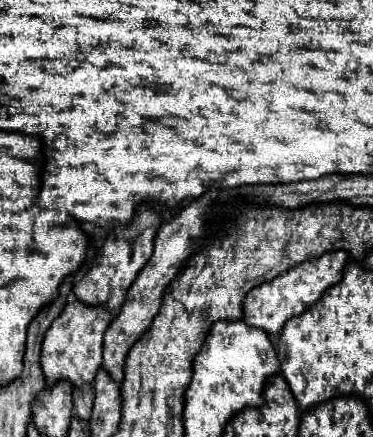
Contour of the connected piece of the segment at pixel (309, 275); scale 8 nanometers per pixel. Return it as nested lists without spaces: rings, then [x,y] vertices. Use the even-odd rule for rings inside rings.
[[[331,251],[321,257],[303,261],[301,265],[287,269],[273,281],[251,289],[243,303],[243,321],[251,327],[265,329],[267,333],[279,333],[291,317],[297,317],[307,309],[311,309],[311,305],[319,301],[319,297],[327,291],[327,287],[337,285],[341,281],[341,273],[347,261],[349,261],[349,255],[345,251]]]

